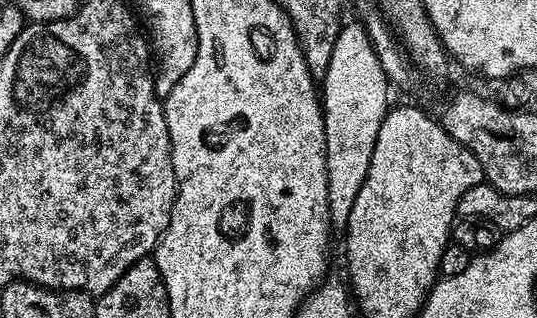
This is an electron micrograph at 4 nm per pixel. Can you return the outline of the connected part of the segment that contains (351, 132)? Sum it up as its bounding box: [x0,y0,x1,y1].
[322,24,390,231]

